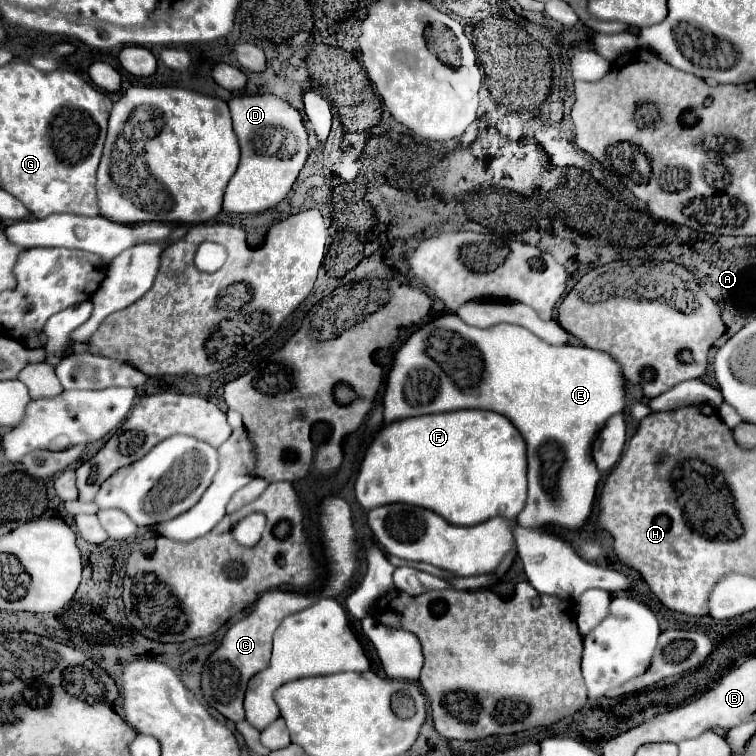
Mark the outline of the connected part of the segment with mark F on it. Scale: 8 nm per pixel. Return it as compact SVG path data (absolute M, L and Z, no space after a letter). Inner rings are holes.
M461 409L385 423L373 435L363 455L355 479L355 495L365 511L389 503L409 503L437 511L453 525L477 525L497 515L515 519L527 499L525 443L509 419L481 409Z

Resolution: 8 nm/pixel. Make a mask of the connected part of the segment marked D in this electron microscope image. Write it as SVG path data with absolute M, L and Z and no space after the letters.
M271 93L235 95L229 99L233 129L239 137L241 161L225 189L223 209L231 213L259 213L275 207L291 191L303 169L309 143L303 117L287 101Z

